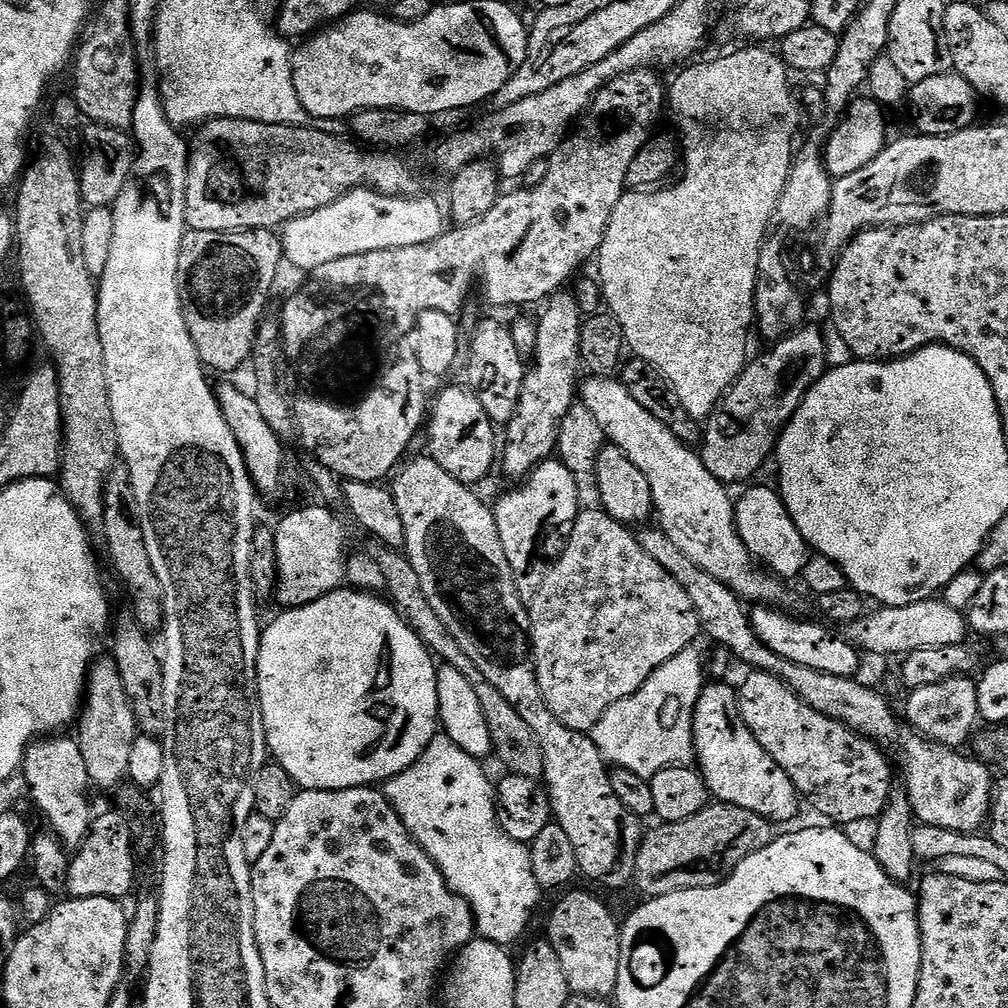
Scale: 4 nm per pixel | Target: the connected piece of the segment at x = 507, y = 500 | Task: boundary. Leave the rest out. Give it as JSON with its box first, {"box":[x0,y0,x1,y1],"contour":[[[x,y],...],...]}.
{"box":[494,458,580,602],"contour":[[[559,458],[543,460],[529,476],[524,477],[494,504],[498,522],[498,538],[506,550],[506,562],[514,574],[518,594],[531,602],[542,590],[542,582],[553,564],[564,552],[570,534],[580,516],[580,488],[578,477]]]}

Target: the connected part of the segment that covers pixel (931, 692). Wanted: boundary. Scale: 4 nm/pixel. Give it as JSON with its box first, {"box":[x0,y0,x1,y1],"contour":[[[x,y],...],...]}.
{"box":[908,675,981,749],"contour":[[[971,675],[951,676],[942,682],[934,682],[934,686],[922,686],[911,689],[908,700],[909,725],[920,735],[945,744],[948,748],[963,749],[964,743],[973,739],[978,725],[981,723],[978,704],[977,681]]]}

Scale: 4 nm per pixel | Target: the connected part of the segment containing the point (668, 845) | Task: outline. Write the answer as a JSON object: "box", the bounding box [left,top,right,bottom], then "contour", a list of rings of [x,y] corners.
{"box":[634,802,774,898],"contour":[[[719,802],[709,803],[707,808],[694,814],[694,818],[686,818],[682,822],[673,824],[661,823],[659,827],[643,837],[636,860],[634,884],[635,887],[640,887],[645,892],[643,895],[648,898],[665,896],[687,888],[709,888],[720,884],[747,856],[770,846],[770,842],[774,839],[772,821],[750,810],[742,810],[733,804]]]}

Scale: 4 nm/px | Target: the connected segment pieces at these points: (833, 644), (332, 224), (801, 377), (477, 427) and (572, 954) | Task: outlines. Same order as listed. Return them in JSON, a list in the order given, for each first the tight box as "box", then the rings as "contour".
[{"box":[751,606,861,677],"contour":[[[756,606],[751,609],[752,625],[762,642],[782,658],[798,662],[798,666],[810,666],[810,670],[822,670],[822,674],[855,677],[859,670],[861,653],[851,639],[839,636],[827,628],[829,625],[815,624],[812,620],[800,621],[788,612],[780,612],[776,606]]]},{"box":[282,188,446,274],"contour":[[[355,188],[353,192],[346,193],[342,199],[335,200],[330,206],[317,212],[308,212],[283,225],[282,243],[285,261],[312,274],[317,268],[326,266],[326,262],[334,262],[334,258],[350,258],[350,254],[370,254],[370,250],[394,250],[398,246],[418,246],[422,242],[434,242],[434,238],[438,238],[446,231],[446,223],[444,224],[446,212],[442,204],[440,209],[438,201],[423,200],[422,197],[420,194],[411,198],[384,196],[383,193],[374,192],[371,188]]]},{"box":[698,326,829,486],"contour":[[[801,326],[797,328],[796,331],[788,333],[788,335],[783,336],[781,340],[775,341],[775,343],[769,347],[772,348],[769,352],[762,353],[757,360],[755,357],[755,359],[749,363],[748,367],[745,368],[744,373],[732,383],[731,390],[722,397],[720,403],[717,404],[716,409],[712,411],[711,416],[708,417],[706,423],[703,425],[702,436],[704,432],[704,445],[702,445],[701,448],[698,448],[700,461],[706,466],[706,470],[710,470],[710,474],[714,474],[714,478],[718,478],[725,484],[725,486],[733,486],[732,484],[740,484],[743,480],[750,479],[751,476],[767,462],[767,460],[769,463],[770,457],[773,455],[774,449],[778,443],[780,433],[783,432],[788,423],[792,421],[792,415],[798,410],[798,406],[806,398],[808,391],[810,391],[810,389],[824,377],[824,373],[828,371],[829,365],[827,362],[826,342],[824,341],[825,333],[821,331],[820,328],[818,330],[816,328],[808,327],[809,326]]]},{"box":[426,383,498,486],"contour":[[[463,383],[460,384],[442,389],[437,396],[435,393],[430,404],[430,415],[426,420],[426,452],[434,462],[438,462],[438,466],[442,466],[442,470],[446,470],[446,474],[458,478],[458,482],[476,486],[479,480],[487,478],[492,463],[495,460],[497,463],[498,432],[486,410],[482,410],[482,402],[476,393]]]},{"box":[546,892,621,998],"contour":[[[572,892],[556,904],[552,917],[548,920],[546,939],[554,946],[558,959],[562,961],[562,970],[566,970],[566,982],[569,993],[577,996],[594,996],[608,998],[615,993],[620,973],[620,933],[621,925],[616,924],[612,912],[596,896],[588,892]]]}]

